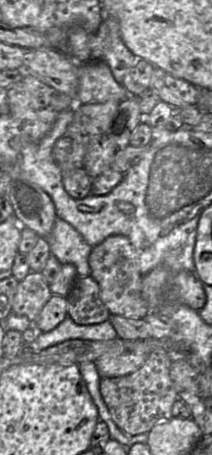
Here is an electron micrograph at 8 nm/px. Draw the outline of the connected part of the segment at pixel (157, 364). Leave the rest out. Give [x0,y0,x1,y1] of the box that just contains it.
[100,348,179,435]

